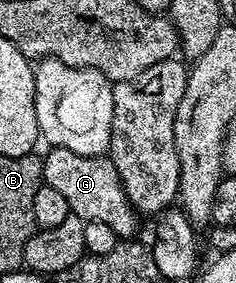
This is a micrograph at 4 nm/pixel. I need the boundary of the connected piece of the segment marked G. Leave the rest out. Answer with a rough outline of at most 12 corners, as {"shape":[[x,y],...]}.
{"shape":[[71,149],[46,150],[44,186],[86,223],[118,240],[137,231],[115,165]]}

